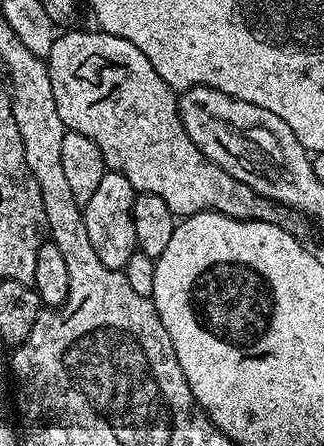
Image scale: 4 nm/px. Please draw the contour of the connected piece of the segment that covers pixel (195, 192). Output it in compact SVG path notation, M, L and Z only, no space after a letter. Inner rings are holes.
M100 29L92 30L58 34L47 58L51 90L55 92L55 109L59 109L59 121L63 121L66 131L91 137L91 141L99 145L99 153L103 153L108 170L123 173L123 177L131 181L134 191L142 195L163 197L163 201L167 201L167 209L171 209L174 216L188 217L214 211L232 219L274 223L285 231L300 232L303 219L298 212L292 207L272 203L263 197L263 193L255 193L251 185L243 185L243 181L235 181L231 173L219 169L219 165L215 165L215 161L205 156L195 141L187 137L187 129L183 129L177 108L178 92L169 87L159 73L155 73L155 65L151 65L151 61L147 61L131 41Z

